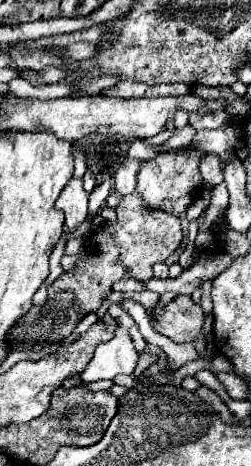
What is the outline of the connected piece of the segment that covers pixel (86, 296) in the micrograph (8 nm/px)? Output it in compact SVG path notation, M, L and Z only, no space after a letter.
M132 192L122 198L122 202L116 206L116 220L104 222L104 228L100 226L90 236L86 236L86 242L90 244L90 250L96 258L82 258L76 262L76 266L70 272L64 272L56 282L48 286L48 300L58 298L62 292L74 294L74 304L80 308L80 314L98 312L102 306L102 296L112 290L112 284L122 278L138 278L142 282L148 282L152 278L152 264L164 262L182 240L182 226L180 218L172 216L158 208L148 208L140 200L140 194Z

